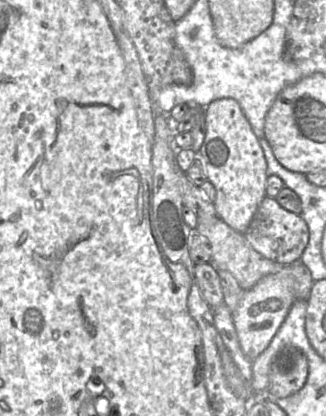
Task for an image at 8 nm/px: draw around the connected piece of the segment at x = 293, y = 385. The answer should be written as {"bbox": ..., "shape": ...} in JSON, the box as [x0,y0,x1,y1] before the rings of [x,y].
{"bbox":[267,347,308,398],"shape":[[[293,347],[284,348],[270,366],[267,392],[285,398],[297,393],[306,383],[308,363],[302,352]]]}

